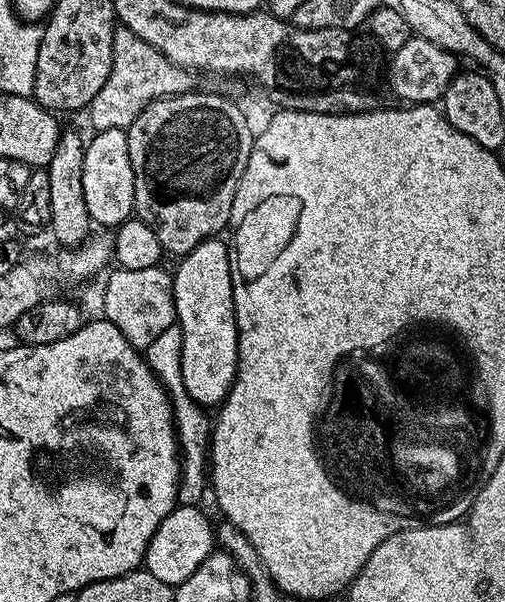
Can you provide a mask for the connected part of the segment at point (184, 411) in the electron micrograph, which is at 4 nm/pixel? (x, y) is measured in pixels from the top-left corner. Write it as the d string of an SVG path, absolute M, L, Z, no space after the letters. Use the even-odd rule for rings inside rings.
M173 325L147 346L144 350L144 359L157 378L169 393L169 402L172 403L173 421L176 424L177 445L181 455L180 487L176 493L177 503L181 506L200 506L203 503L204 490L209 489L208 453L210 450L212 422L209 414L200 403L189 398L181 376L181 328Z

